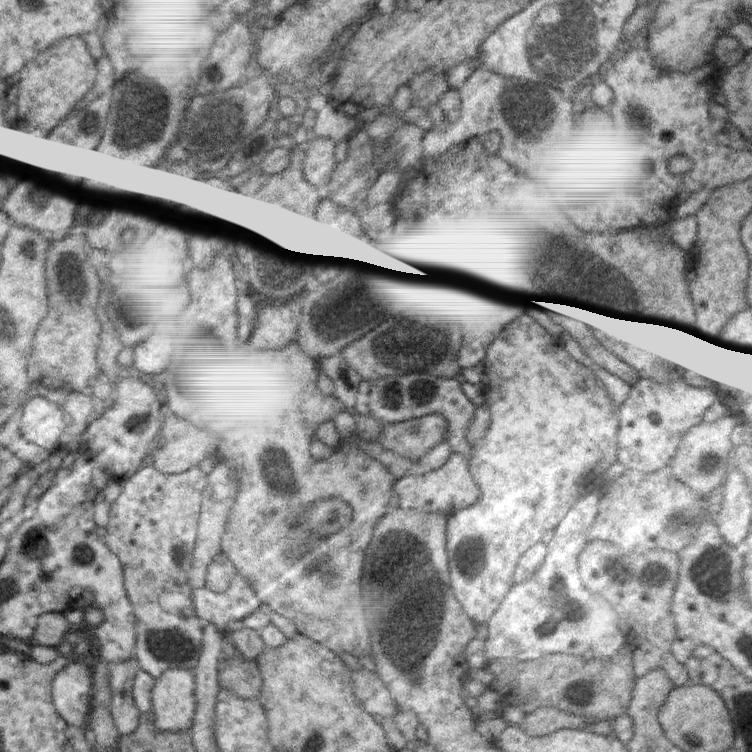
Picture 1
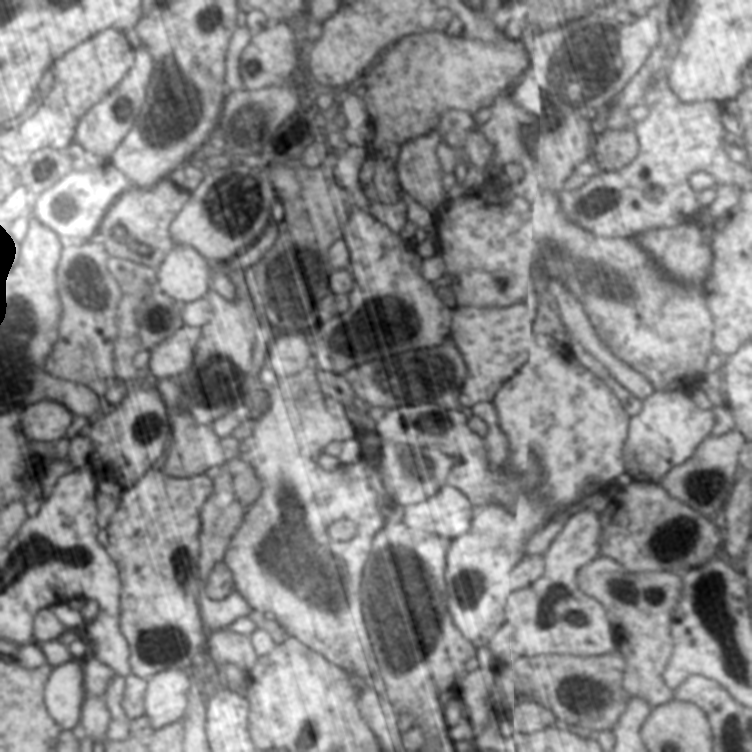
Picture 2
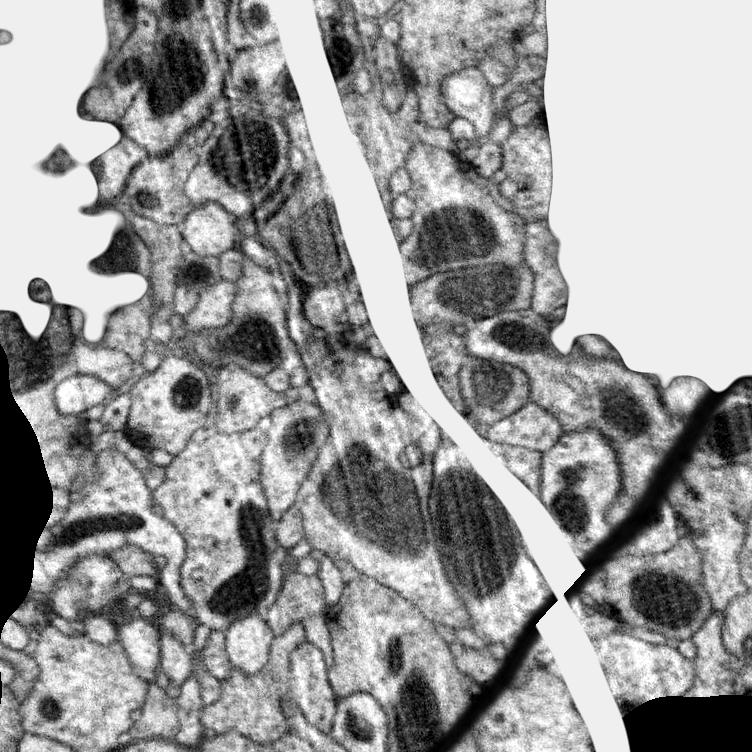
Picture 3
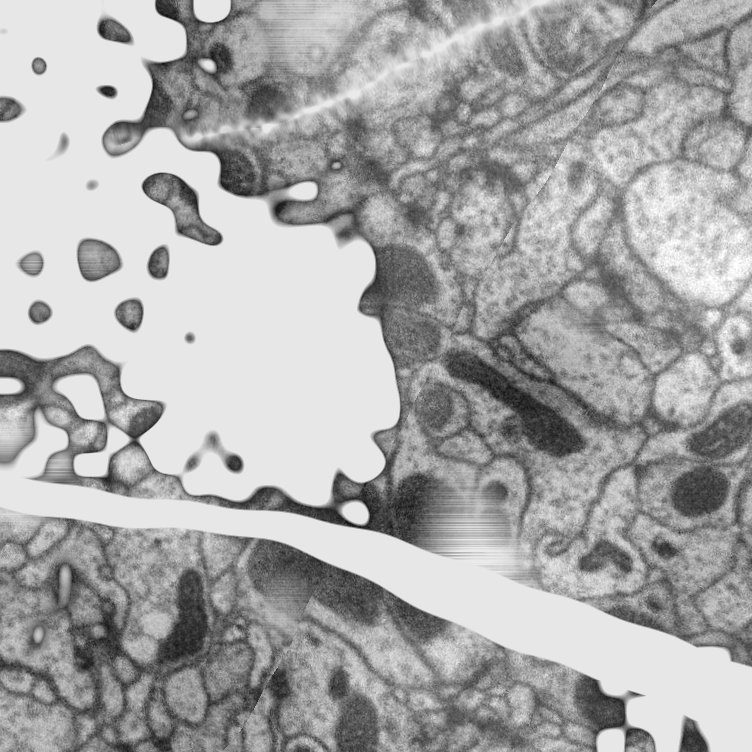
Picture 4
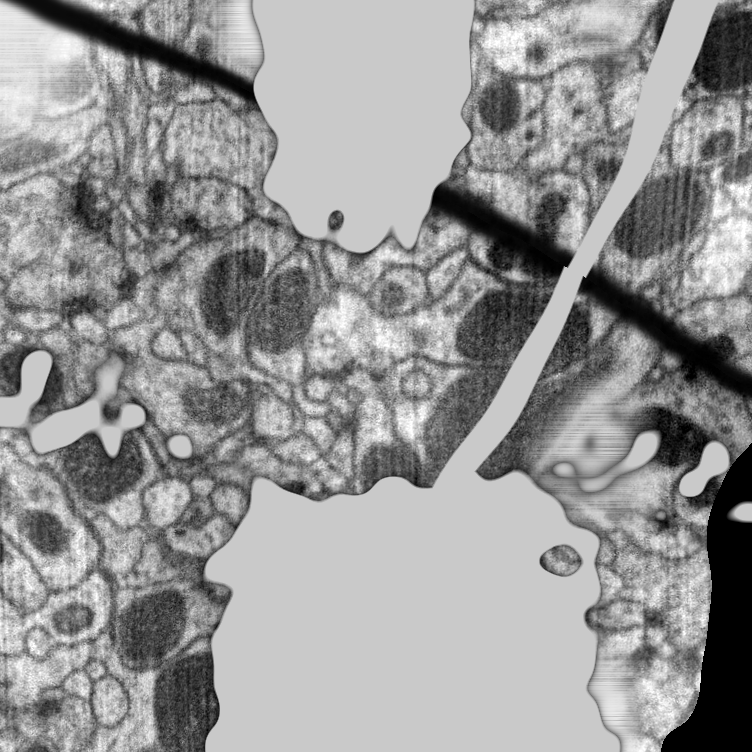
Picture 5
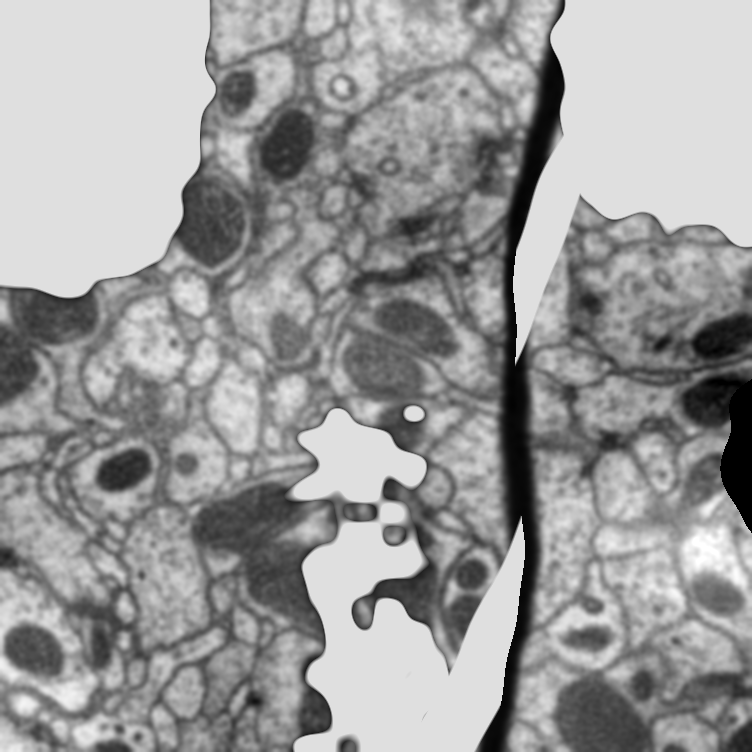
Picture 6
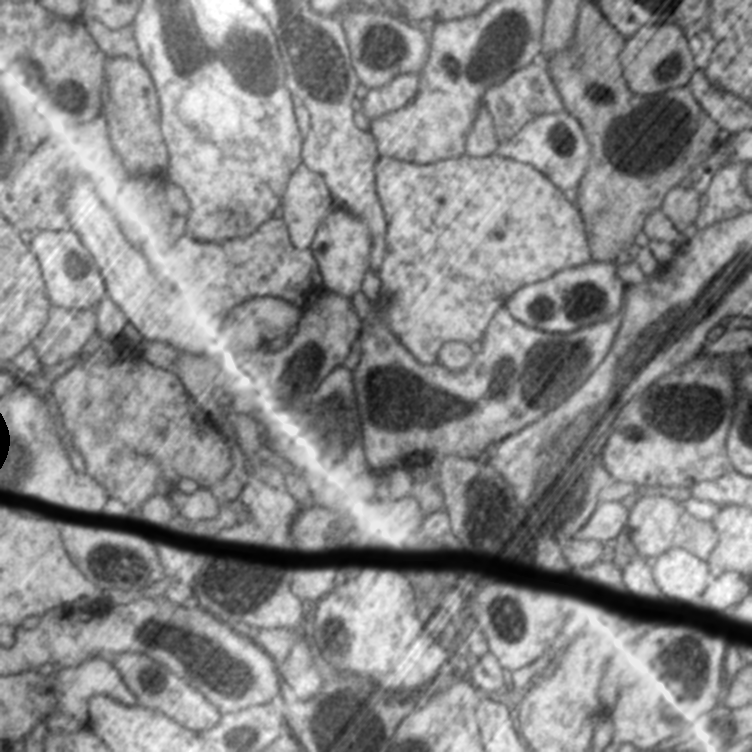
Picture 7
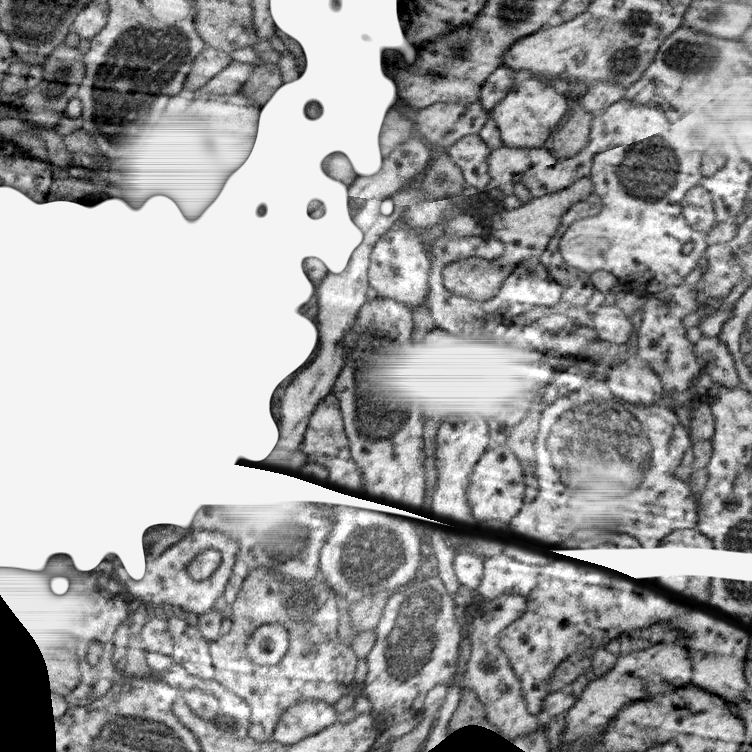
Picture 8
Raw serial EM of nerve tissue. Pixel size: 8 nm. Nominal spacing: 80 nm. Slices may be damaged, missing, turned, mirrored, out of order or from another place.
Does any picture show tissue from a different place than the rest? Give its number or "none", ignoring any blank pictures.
8

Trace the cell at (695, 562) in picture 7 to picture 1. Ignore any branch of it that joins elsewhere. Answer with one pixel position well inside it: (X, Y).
(174, 699)

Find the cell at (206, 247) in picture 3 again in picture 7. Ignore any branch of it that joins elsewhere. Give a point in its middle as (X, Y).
(314, 576)

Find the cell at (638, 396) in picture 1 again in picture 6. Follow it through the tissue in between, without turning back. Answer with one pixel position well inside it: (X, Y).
(656, 452)

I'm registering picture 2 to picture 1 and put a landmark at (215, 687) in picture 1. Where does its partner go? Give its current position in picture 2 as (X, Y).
(205, 692)

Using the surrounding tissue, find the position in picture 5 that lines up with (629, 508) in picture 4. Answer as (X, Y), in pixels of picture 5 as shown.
(502, 187)

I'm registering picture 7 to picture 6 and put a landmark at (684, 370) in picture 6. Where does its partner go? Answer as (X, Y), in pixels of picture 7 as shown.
(296, 96)

